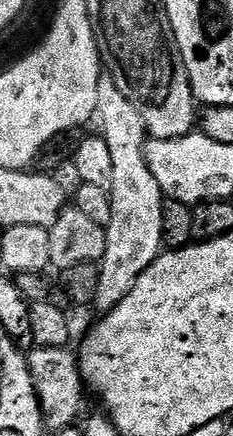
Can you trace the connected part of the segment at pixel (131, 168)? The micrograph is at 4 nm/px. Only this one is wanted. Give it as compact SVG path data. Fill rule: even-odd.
M101 75L101 77L98 79L98 103L96 104L95 120L97 122L100 121L101 130L99 129L99 132L103 136L104 142L106 143L106 147L110 147L110 159L114 162L114 167L112 168L110 174L110 196L112 198L112 214L110 215L110 223L106 226L106 251L104 252L104 254L102 255L102 259L98 263L98 268L100 270L100 278L98 279L98 291L96 292L96 300L94 302L95 308L98 307L100 308L100 311L107 311L113 309L115 305L117 305L118 303L122 303L122 299L126 299L126 295L130 295L130 291L134 287L134 283L136 282L136 280L138 280L142 275L142 271L146 271L146 267L150 267L150 263L154 263L154 259L156 257L159 257L162 250L165 248L164 236L162 235L162 211L164 210L164 202L166 198L164 196L164 192L162 192L162 190L160 190L160 188L158 187L158 179L154 179L154 175L150 171L150 167L148 166L148 164L146 163L146 159L144 158L144 147L146 144L146 130L144 124L142 123L142 115L138 115L138 111L136 110L134 105L130 103L128 99L126 99L126 95L122 95L122 91L118 91L118 87L114 83L114 79L110 75Z

